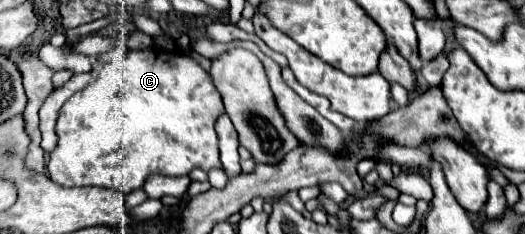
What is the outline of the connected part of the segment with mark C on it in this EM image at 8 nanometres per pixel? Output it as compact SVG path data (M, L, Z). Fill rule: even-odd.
M119 45L107 53L99 53L97 55L97 71L93 75L93 81L73 93L65 105L61 107L61 113L59 113L59 121L57 121L57 135L59 135L59 141L57 141L57 147L51 151L49 155L49 163L47 163L47 171L49 171L49 177L57 184L64 187L85 187L85 185L97 185L97 187L105 187L105 189L113 189L113 191L119 191L123 195L129 195L131 191L135 189L141 189L147 175L151 173L161 173L161 175L187 175L193 167L201 167L203 171L209 171L211 167L217 167L219 165L219 147L217 147L217 133L213 129L215 125L215 117L223 111L223 105L221 105L221 95L213 89L213 83L209 81L207 73L203 71L203 67L199 67L193 59L187 57L187 51L179 51L179 53L173 53L173 51L163 51L163 49L129 49L125 45Z

